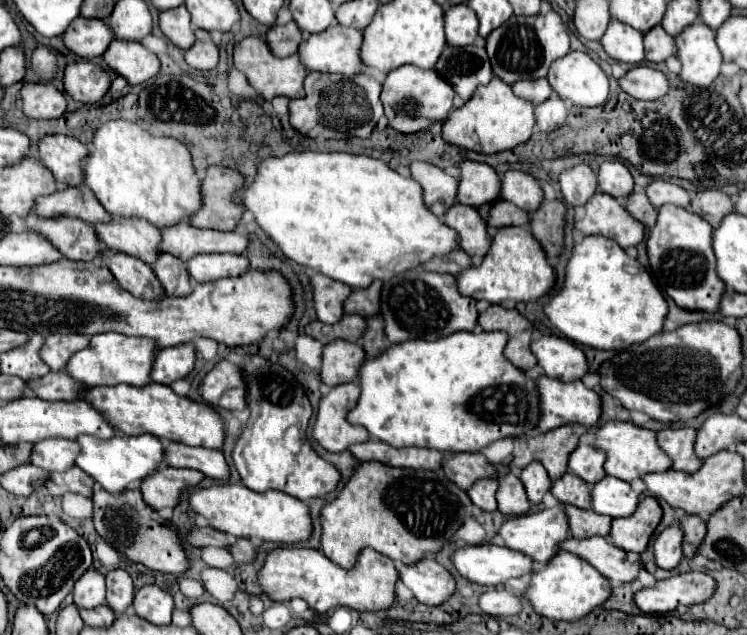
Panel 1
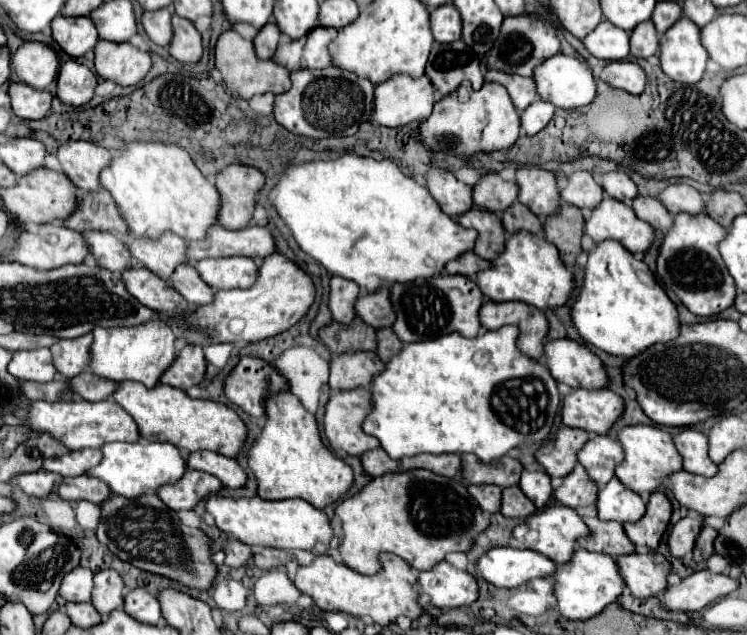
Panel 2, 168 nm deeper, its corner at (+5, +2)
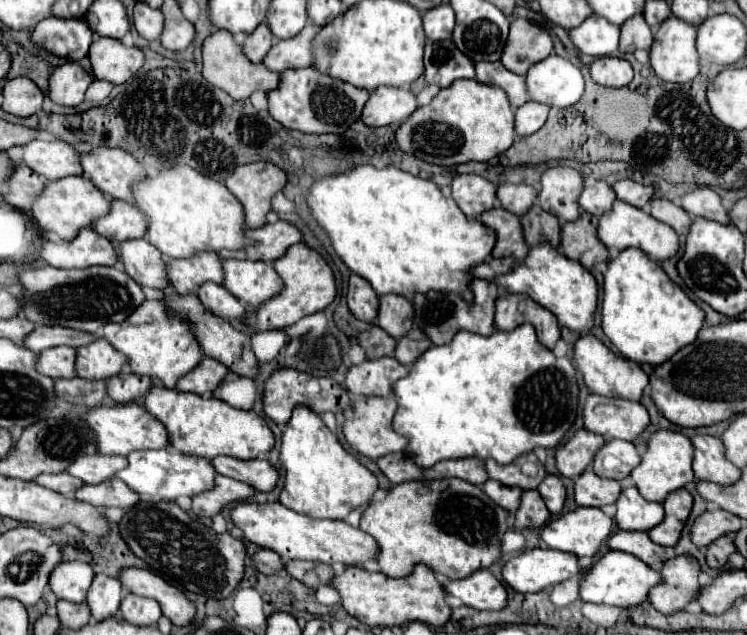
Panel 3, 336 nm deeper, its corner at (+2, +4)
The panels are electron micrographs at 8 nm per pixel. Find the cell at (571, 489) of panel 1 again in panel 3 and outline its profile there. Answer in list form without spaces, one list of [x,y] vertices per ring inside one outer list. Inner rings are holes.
[[[586,469],[574,481],[574,501],[584,507],[600,507],[614,503],[620,495],[620,483],[598,477],[592,469]]]

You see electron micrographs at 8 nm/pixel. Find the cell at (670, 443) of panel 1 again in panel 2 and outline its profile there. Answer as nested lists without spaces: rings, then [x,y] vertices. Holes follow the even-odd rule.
[[[685,429],[673,437],[679,453],[683,455],[683,469],[695,475],[713,477],[717,475],[717,465],[709,459],[707,437],[695,429]]]

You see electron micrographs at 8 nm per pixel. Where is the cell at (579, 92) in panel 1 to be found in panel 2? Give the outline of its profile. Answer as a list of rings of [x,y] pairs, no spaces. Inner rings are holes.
[[[557,53],[539,65],[533,73],[537,95],[561,109],[589,105],[595,97],[595,79],[591,69],[577,57]]]

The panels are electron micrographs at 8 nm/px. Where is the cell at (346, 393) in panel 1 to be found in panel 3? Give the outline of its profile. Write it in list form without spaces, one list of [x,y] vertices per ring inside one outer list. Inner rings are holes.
[[[362,397],[362,399],[354,399],[352,401],[352,417],[348,417],[342,423],[342,433],[346,443],[360,455],[376,461],[380,455],[386,453],[396,453],[396,451],[404,451],[406,449],[406,437],[396,435],[394,431],[390,431],[390,423],[396,411],[396,401],[394,397]]]

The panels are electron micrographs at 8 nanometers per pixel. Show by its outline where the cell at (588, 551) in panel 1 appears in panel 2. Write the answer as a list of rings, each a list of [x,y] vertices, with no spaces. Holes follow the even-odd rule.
[[[633,553],[617,557],[617,563],[627,589],[637,599],[663,595],[663,589],[667,589],[667,575],[673,571],[671,561],[659,553]]]

